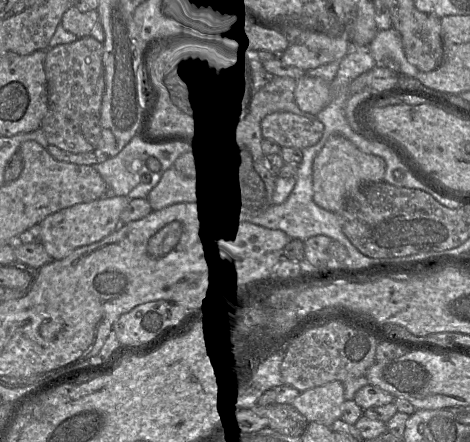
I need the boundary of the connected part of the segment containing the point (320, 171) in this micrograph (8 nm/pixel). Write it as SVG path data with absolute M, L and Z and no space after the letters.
M331 136L313 161L314 202L319 207L338 214L361 187L383 181L385 171L383 158L363 152L342 136Z

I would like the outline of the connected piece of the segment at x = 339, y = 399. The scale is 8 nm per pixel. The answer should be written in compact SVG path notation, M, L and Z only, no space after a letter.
M335 380L300 392L291 404L308 421L317 421L331 426L336 419L341 417L345 400L344 383Z

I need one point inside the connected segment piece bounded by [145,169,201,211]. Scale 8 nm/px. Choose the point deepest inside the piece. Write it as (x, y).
(171, 189)

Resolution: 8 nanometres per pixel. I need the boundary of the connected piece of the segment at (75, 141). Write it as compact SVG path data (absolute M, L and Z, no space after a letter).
M87 36L68 44L48 48L44 62L47 79L48 113L41 129L50 145L64 151L80 154L94 152L80 132L80 123L85 115L99 114L105 92L105 69L103 66L103 42Z

